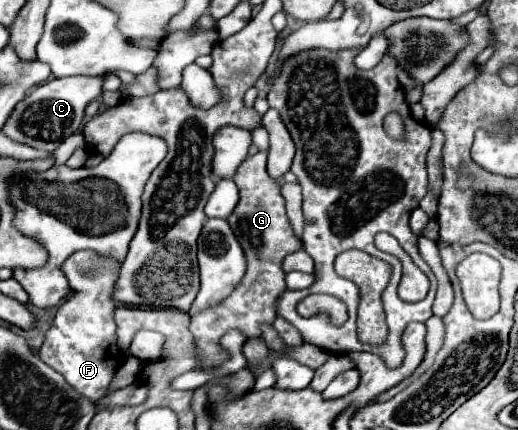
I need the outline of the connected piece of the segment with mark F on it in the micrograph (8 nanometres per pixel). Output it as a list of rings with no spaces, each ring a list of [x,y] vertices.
[[[81,250],[71,254],[61,266],[73,294],[59,306],[51,328],[47,330],[45,342],[39,348],[39,358],[59,372],[67,384],[81,396],[89,398],[97,408],[111,406],[135,406],[145,402],[149,386],[131,384],[127,388],[111,390],[111,380],[117,368],[125,362],[125,354],[119,348],[113,312],[113,286],[119,276],[119,264],[111,258],[103,258],[93,250]]]

